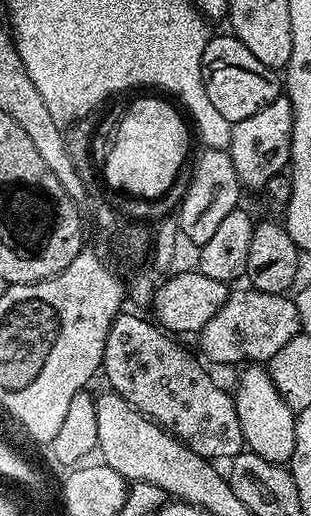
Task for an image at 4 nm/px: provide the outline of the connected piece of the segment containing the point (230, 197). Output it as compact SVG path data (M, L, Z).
M205 149L203 153L204 155L197 160L196 167L191 167L191 178L178 203L178 229L199 247L204 246L206 240L214 236L218 224L222 224L222 220L226 220L226 216L230 216L230 212L241 205L242 193L240 180L232 164L232 155L227 149Z

